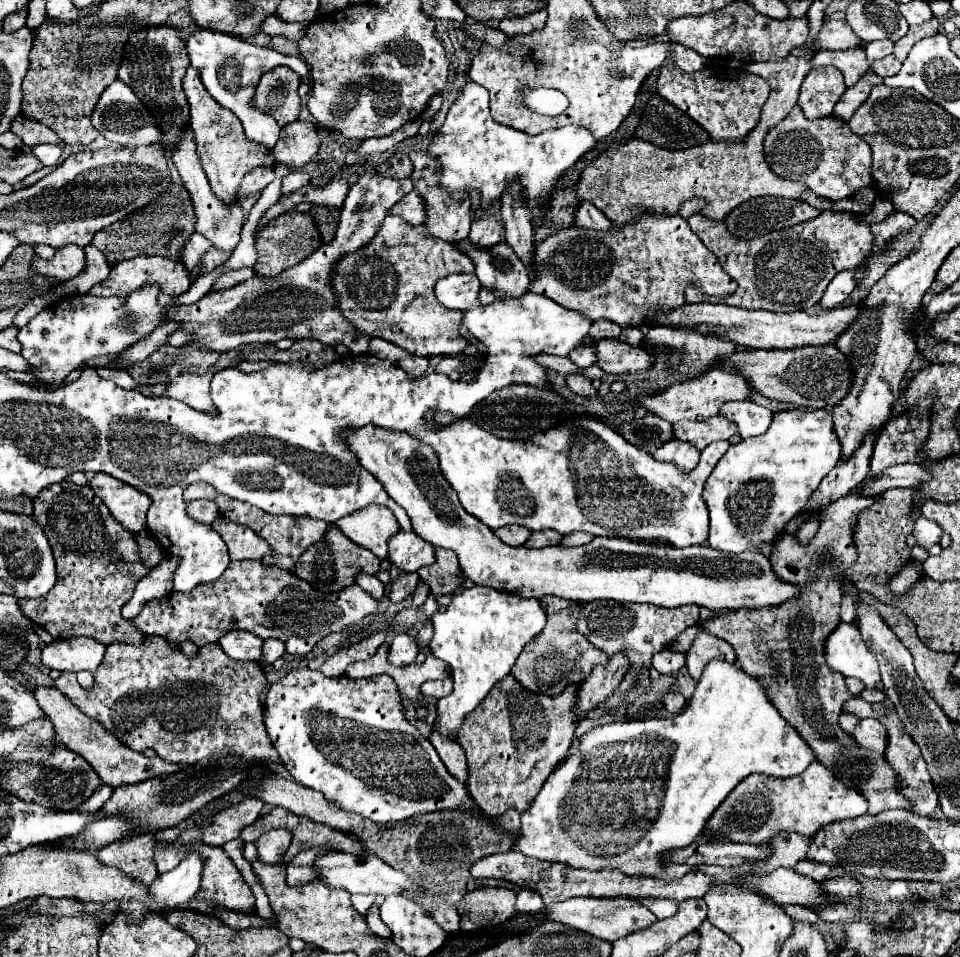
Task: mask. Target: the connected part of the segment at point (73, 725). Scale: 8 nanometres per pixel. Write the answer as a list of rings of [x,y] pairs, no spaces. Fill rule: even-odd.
[[[35,687],[33,695],[35,695],[39,707],[47,713],[47,717],[55,725],[57,741],[63,743],[67,749],[71,749],[71,751],[79,753],[81,757],[85,757],[85,761],[89,761],[89,765],[93,765],[93,769],[97,771],[97,775],[101,777],[101,781],[105,785],[109,785],[109,787],[133,785],[137,781],[167,775],[167,773],[175,773],[179,769],[177,763],[167,763],[167,761],[161,761],[159,757],[145,757],[143,753],[131,751],[129,747],[121,745],[121,741],[117,741],[117,737],[113,737],[109,731],[105,731],[99,725],[99,721],[93,721],[85,713],[81,713],[57,689],[53,689],[53,687]]]

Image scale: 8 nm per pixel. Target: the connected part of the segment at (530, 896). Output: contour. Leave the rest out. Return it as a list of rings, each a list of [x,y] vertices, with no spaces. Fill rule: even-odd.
[[[521,889],[517,895],[517,909],[519,911],[539,911],[543,909],[541,895],[533,893],[533,889]]]

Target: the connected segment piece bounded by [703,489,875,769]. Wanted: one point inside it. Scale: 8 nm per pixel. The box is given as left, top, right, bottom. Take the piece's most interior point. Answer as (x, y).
(809, 695)

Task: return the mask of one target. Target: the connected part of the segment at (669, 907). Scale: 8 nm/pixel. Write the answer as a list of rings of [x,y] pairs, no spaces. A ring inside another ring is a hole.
[[[641,899],[639,903],[653,909],[657,919],[667,919],[667,917],[673,917],[677,913],[677,903],[671,899]]]

